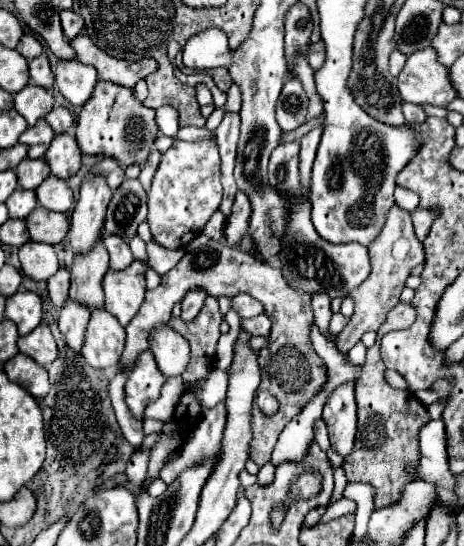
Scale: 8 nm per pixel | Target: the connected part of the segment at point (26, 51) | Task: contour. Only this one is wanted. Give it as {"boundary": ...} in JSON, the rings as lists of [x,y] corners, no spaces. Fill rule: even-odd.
{"boundary":[[[26,33],[26,35],[22,35],[22,39],[18,41],[16,51],[18,51],[24,59],[32,61],[34,57],[38,57],[38,55],[42,53],[42,45],[40,45],[40,41],[38,41],[32,33]]]}

